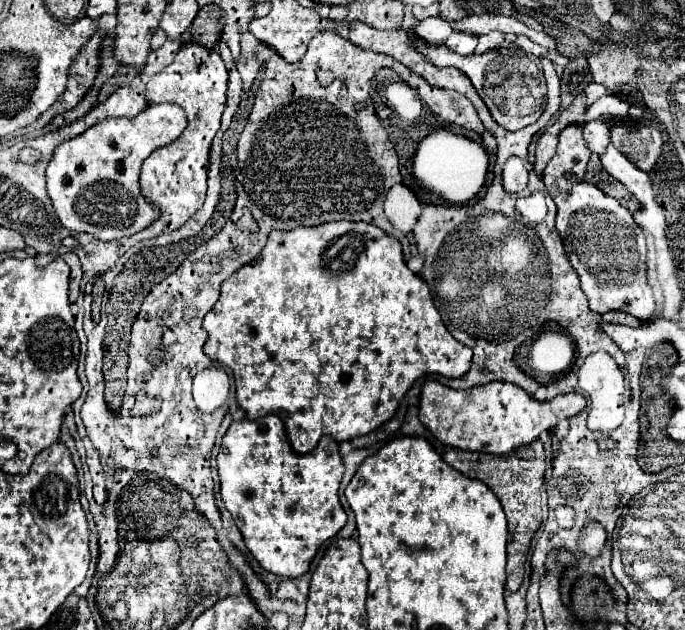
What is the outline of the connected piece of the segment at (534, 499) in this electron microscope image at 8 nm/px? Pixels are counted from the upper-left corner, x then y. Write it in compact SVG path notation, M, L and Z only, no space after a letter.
M533 441L527 447L521 447L517 453L509 455L487 455L487 453L473 453L473 451L459 451L459 449L449 449L443 459L457 469L459 473L465 473L471 479L477 479L485 483L501 501L507 523L509 523L509 541L507 541L507 591L517 591L521 581L523 581L523 571L525 565L521 561L527 559L531 539L535 531L541 525L541 485L545 477L545 451L541 441Z

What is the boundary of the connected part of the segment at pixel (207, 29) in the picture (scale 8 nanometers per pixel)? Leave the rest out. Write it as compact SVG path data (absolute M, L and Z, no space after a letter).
M203 5L197 17L193 19L189 33L195 43L201 43L207 49L213 49L219 43L225 17L217 5Z

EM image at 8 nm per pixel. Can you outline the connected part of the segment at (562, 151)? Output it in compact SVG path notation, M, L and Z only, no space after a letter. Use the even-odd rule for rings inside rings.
M569 125L559 133L559 143L557 143L557 153L555 157L547 163L543 171L543 183L553 197L557 205L557 231L563 239L563 247L567 253L567 259L571 261L573 269L577 271L581 279L581 289L585 297L589 299L589 307L597 313L607 313L607 311L625 311L635 315L641 321L649 321L657 315L657 303L653 289L647 281L647 243L645 243L645 233L643 229L633 221L633 215L629 209L625 209L617 199L605 195L595 183L587 181L587 161L591 157L591 151L583 139L583 129L581 125ZM565 175L575 175L575 179L567 179Z

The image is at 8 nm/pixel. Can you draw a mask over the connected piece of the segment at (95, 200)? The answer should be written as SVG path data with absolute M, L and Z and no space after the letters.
M161 103L161 105L149 105L145 111L141 111L133 119L103 119L97 125L89 127L81 135L63 141L45 171L47 179L47 193L53 203L53 209L59 217L59 221L71 229L71 231L85 231L95 235L101 241L113 241L121 237L129 237L141 229L145 229L155 217L159 215L159 209L151 203L145 201L145 197L139 191L139 169L141 163L159 147L169 145L175 141L181 131L185 129L187 117L183 109L171 103Z

